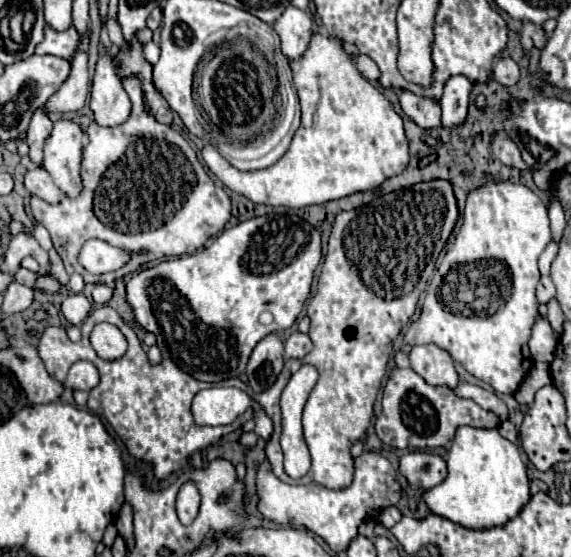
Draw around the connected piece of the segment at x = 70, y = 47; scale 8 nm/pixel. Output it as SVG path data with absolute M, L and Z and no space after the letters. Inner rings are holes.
M72 26L72 30L66 30L64 34L56 34L54 30L44 28L44 40L40 46L36 46L36 54L52 54L60 58L70 58L76 52L78 46L78 34Z

